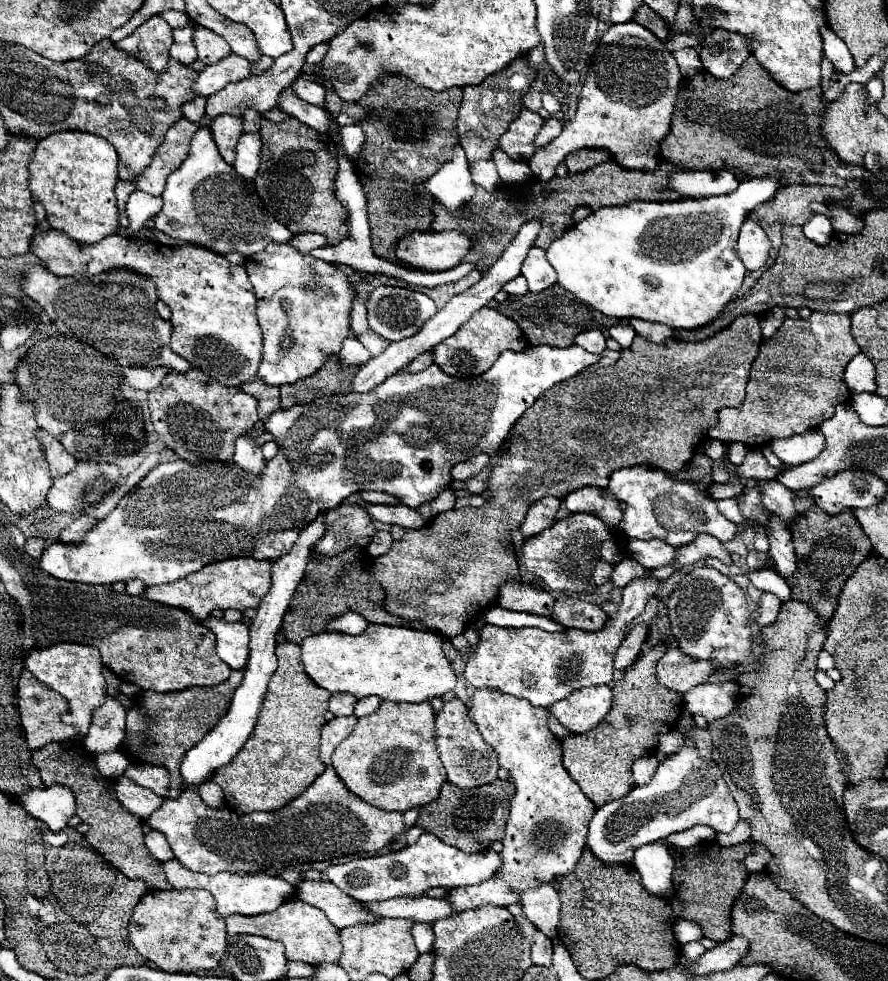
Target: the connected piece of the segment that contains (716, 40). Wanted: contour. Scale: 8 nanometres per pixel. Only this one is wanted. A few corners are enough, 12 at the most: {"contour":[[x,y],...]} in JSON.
{"contour":[[724,28],[702,38],[700,60],[730,78],[748,60],[748,38]]}

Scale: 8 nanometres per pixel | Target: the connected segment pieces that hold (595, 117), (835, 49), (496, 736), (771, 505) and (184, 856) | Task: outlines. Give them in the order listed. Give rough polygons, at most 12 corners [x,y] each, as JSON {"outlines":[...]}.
{"outlines":[[[630,20],[592,54],[574,120],[528,162],[608,148],[654,170],[682,74]],[[828,26],[820,28],[824,56],[834,70],[852,72],[846,44]],[[476,690],[468,716],[510,772],[502,866],[450,890],[510,906],[574,870],[596,806],[548,710]],[[774,480],[758,484],[764,506],[790,528],[798,518],[794,492]],[[356,716],[322,728],[326,770],[288,806],[236,814],[196,790],[150,828],[202,874],[252,874],[378,852],[406,832],[330,756]]]}

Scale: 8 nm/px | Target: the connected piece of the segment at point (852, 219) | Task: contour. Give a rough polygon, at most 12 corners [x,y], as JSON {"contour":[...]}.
{"contour":[[830,202],[836,232],[862,232],[864,218],[854,216],[848,202]]}

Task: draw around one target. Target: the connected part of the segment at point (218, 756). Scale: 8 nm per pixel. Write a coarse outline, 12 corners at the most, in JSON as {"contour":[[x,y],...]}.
{"contour":[[324,514],[272,562],[272,586],[250,624],[244,682],[226,716],[184,756],[182,788],[240,752],[276,670],[276,632]]}

